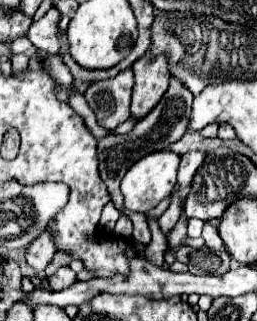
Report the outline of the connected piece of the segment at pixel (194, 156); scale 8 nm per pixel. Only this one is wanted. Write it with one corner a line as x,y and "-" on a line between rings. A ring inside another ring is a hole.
190,151
190,153
182,155
180,171
178,171
178,183
176,183
178,191
184,191
186,187
190,187
194,173
198,171
198,167
202,165
204,159
206,159
206,151

